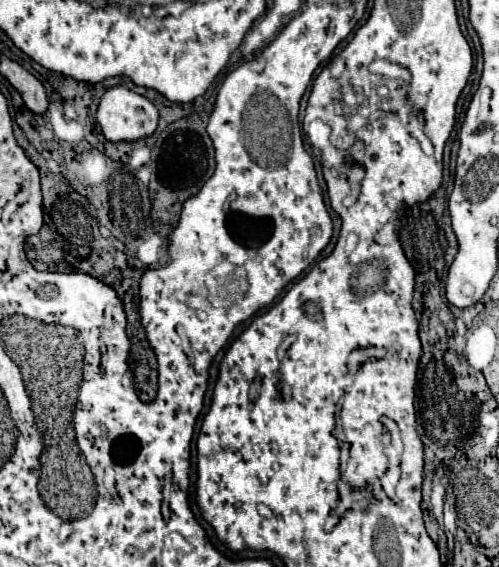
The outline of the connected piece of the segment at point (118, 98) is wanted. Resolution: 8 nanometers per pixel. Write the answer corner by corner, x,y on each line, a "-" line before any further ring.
114,86
114,88
108,88
104,92
104,96
100,98
100,104
98,104
96,118
98,118
98,124
102,128
104,138
110,140
110,142
144,140
144,138
150,138
158,128
158,110
156,110
156,106
148,98
128,90
124,86

